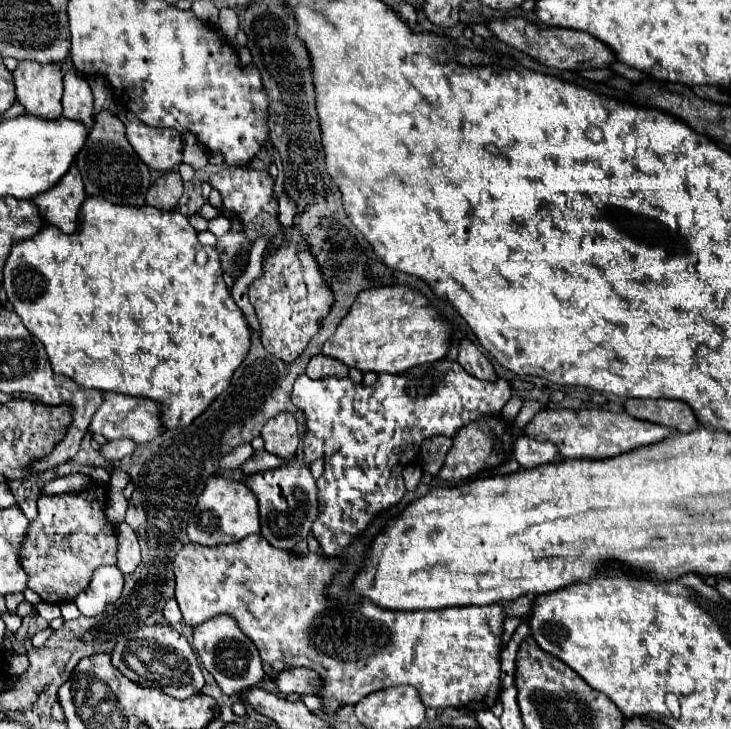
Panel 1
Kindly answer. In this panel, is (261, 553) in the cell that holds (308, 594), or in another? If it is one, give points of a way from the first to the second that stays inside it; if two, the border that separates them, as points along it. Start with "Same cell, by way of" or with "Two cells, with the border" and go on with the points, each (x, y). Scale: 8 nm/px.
Same cell, by way of (304, 589)

